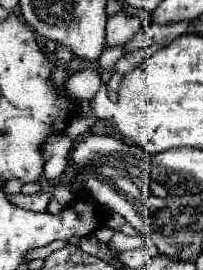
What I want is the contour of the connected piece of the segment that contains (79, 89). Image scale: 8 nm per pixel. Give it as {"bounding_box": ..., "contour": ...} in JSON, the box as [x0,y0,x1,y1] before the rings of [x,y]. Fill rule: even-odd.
{"bounding_box":[66,70,102,100],"contour":[[[82,70],[68,78],[66,92],[76,100],[92,100],[102,84],[102,76],[98,70]]]}

